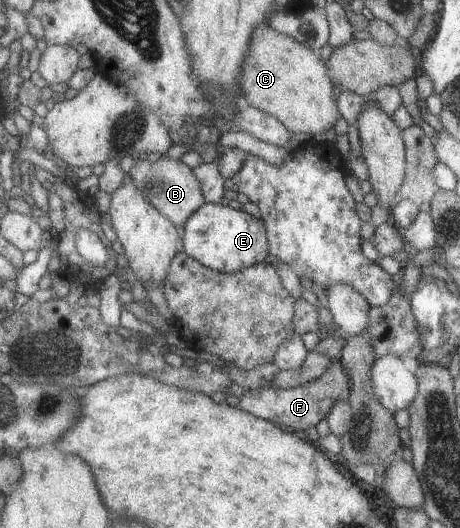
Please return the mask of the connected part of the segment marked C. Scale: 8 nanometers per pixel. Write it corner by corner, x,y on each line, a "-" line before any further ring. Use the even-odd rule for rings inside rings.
263,23
253,31
252,45
246,54
243,72
240,74
240,94
245,105
253,105
274,116
290,133
305,133
310,139
322,140
322,130
332,127
337,118
341,117
336,100
331,99
333,87
326,66
311,49
298,43
294,38
273,30
269,23

